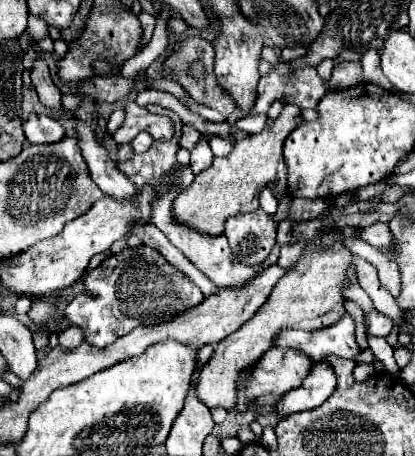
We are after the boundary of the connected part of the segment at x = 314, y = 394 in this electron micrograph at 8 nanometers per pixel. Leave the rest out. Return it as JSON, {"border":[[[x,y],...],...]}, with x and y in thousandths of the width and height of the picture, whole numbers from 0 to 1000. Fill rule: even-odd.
{"border":[[[761,792],[747,822],[733,831],[733,840],[689,862],[684,875],[665,888],[665,906],[675,914],[718,906],[718,901],[742,901],[757,893],[771,893],[810,853],[810,818],[786,792]]]}

